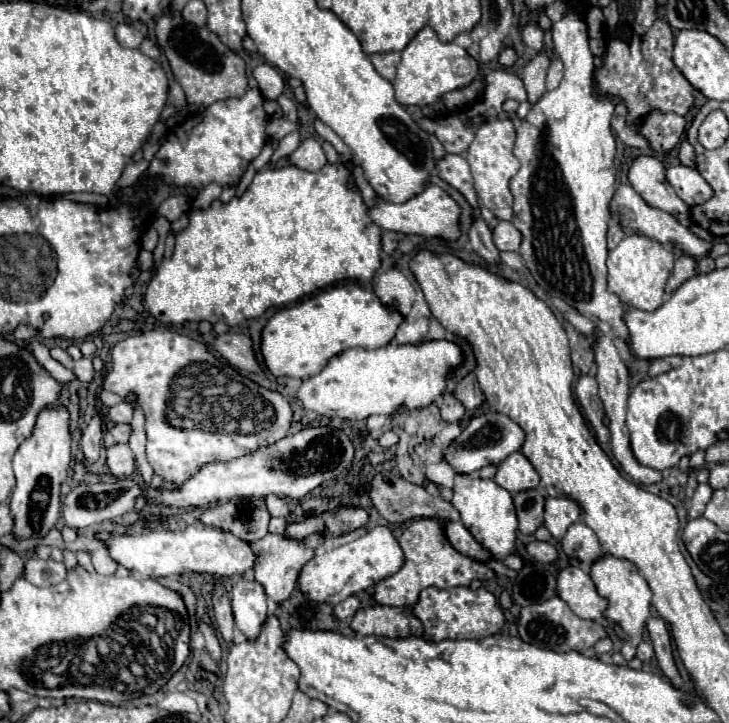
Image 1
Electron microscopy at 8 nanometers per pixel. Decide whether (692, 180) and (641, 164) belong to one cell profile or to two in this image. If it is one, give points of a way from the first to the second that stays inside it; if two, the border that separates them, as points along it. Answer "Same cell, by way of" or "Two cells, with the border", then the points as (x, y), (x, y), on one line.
Two cells, with the border (666, 168), (665, 176), (667, 182), (674, 188), (678, 197), (689, 207)

